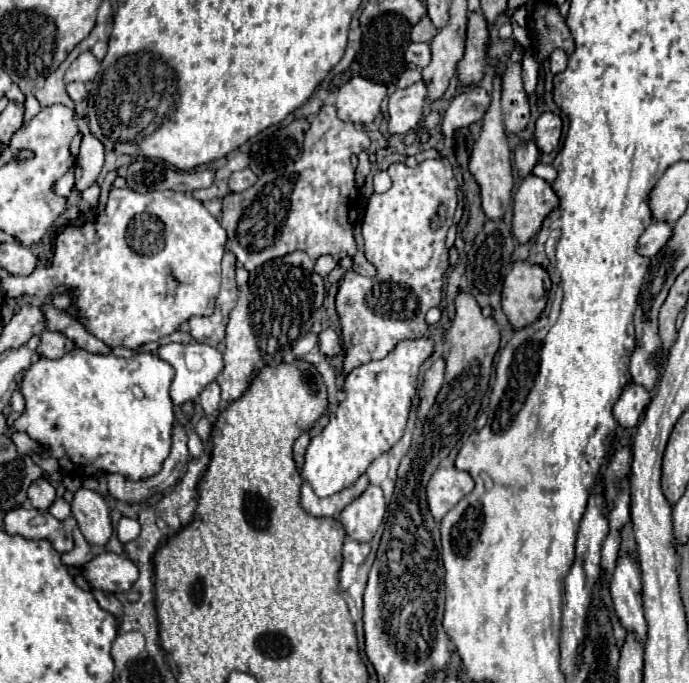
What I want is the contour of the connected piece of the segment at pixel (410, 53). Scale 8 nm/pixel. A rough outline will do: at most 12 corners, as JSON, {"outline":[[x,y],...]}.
{"outline":[[410,44],[406,62],[418,68],[430,64],[428,44]]}

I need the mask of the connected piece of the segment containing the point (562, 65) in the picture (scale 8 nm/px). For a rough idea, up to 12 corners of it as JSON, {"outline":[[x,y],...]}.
{"outline":[[564,50],[550,54],[552,74],[564,72],[568,56]]}

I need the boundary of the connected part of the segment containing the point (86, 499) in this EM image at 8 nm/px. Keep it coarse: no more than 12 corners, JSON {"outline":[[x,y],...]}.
{"outline":[[78,488],[72,514],[88,544],[106,546],[112,524],[104,496]]}

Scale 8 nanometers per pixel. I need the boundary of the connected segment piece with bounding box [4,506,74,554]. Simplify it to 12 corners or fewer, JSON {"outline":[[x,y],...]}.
{"outline":[[28,506],[4,516],[4,532],[74,548],[60,520]]}

